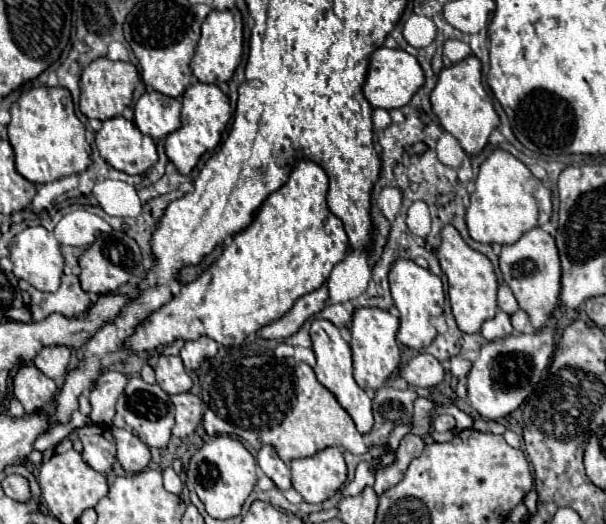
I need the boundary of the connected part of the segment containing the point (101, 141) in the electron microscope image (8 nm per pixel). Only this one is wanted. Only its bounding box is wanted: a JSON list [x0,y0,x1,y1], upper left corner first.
[96,117,158,175]

